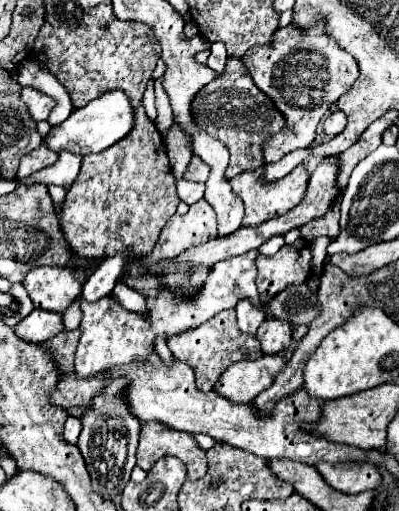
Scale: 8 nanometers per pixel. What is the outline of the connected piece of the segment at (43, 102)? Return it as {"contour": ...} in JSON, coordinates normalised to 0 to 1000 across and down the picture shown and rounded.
{"contour":[[[63,170],[53,178],[53,198],[68,205],[68,213],[88,237],[118,237],[128,213],[138,209],[138,194],[128,194],[123,186],[113,186],[83,170]]]}

